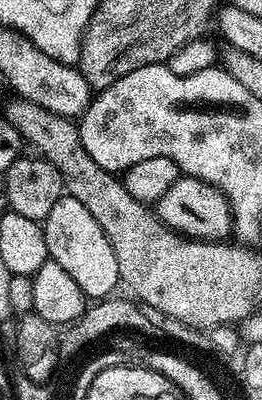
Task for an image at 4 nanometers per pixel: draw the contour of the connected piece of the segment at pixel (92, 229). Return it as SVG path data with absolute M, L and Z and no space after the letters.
M63 195L54 202L50 214L42 222L48 255L78 286L88 298L108 298L113 295L112 292L120 284L120 275L118 274L118 258L114 258L114 246L102 234L102 226L94 222L94 214L78 202L78 198L70 195Z

